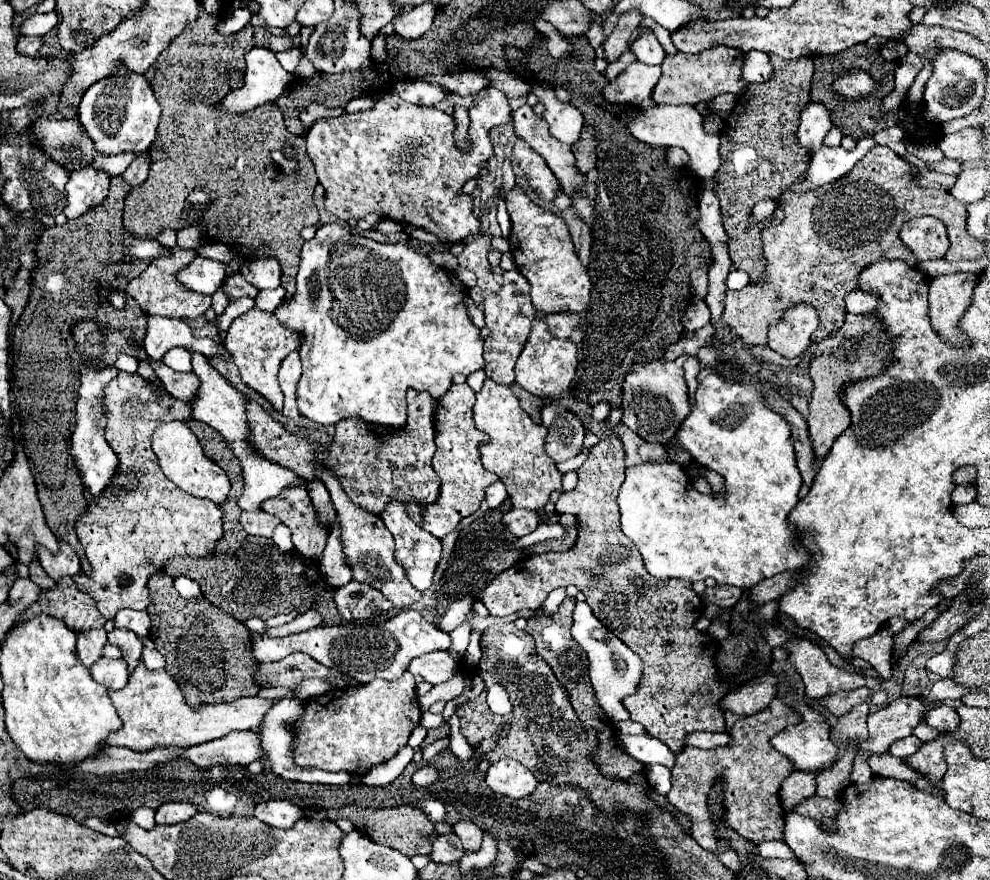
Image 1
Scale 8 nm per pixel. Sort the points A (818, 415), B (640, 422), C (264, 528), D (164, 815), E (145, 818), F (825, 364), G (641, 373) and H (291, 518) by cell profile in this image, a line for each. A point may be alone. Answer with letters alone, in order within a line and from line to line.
A F
B G
C
D
E
H

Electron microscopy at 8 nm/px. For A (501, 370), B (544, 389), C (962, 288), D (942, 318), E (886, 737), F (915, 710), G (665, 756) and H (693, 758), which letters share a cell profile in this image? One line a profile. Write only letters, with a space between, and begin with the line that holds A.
A
B
C D
E F
G
H

